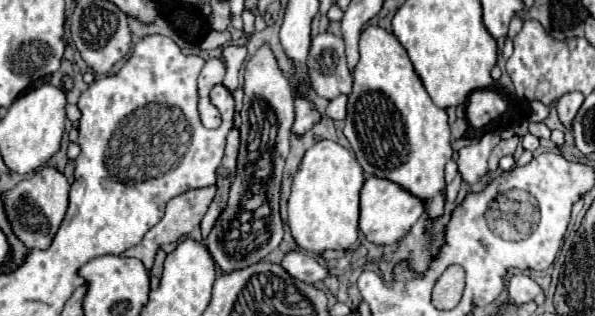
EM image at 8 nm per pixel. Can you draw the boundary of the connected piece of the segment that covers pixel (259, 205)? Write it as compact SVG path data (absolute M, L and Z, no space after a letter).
M263 44L247 62L243 78L243 110L241 110L241 148L237 162L237 178L231 184L229 202L217 224L213 226L207 248L223 272L247 268L273 252L283 238L279 216L281 172L289 154L289 136L295 120L293 90L289 78L277 66L271 46Z

